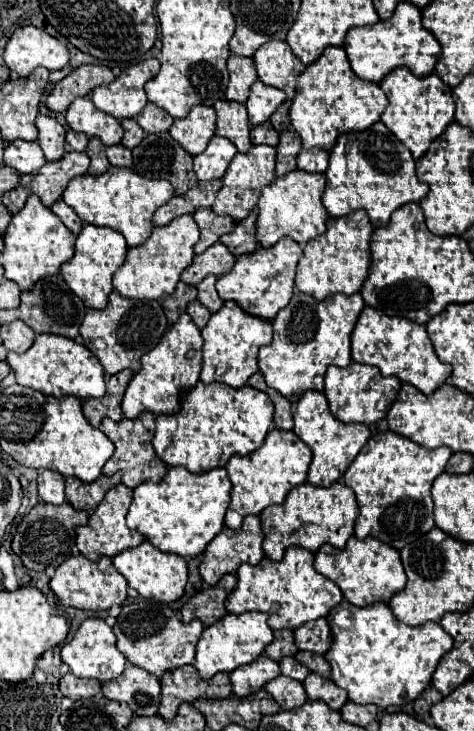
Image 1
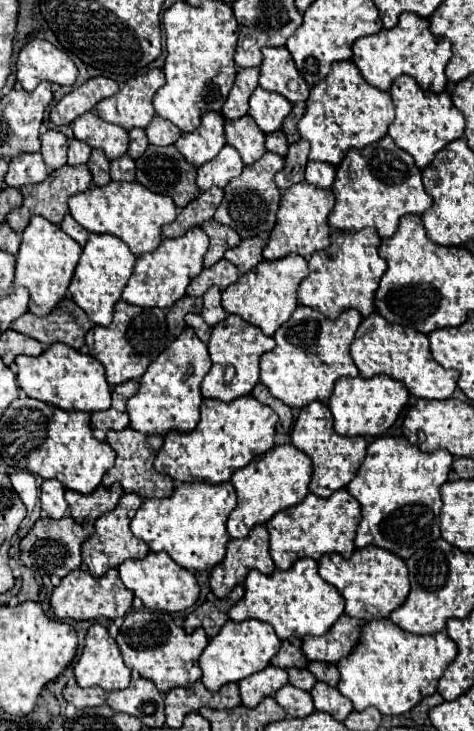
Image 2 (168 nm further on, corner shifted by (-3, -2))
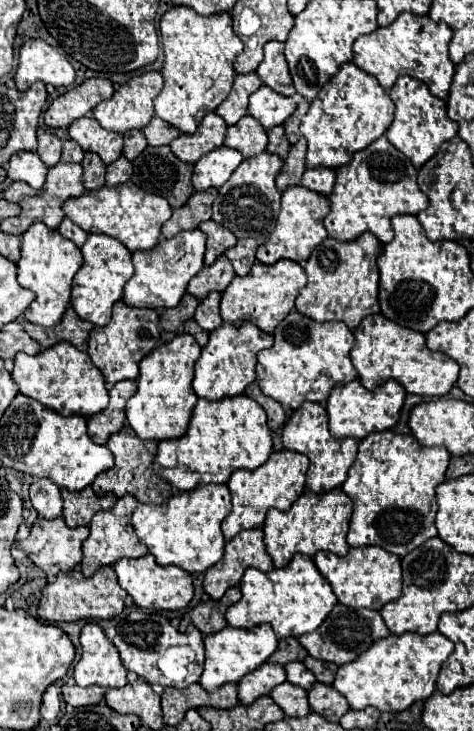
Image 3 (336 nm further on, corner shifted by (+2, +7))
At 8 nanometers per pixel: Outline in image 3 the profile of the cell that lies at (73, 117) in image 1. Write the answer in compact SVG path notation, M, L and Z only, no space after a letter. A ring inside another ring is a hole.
M82 117L70 125L70 139L74 139L84 151L100 155L100 159L110 165L122 155L122 135L102 129L94 117Z

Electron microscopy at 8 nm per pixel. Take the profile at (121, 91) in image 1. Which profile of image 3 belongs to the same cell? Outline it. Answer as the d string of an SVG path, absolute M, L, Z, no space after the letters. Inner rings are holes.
M148 71L148 73L142 73L134 79L130 79L128 83L124 83L114 95L112 99L106 99L102 101L94 111L92 115L98 119L98 123L108 129L108 131L114 131L114 133L124 133L124 131L130 131L130 129L142 129L150 123L150 119L154 117L154 99L158 97L158 93L162 91L162 85L164 85L164 79L158 71Z

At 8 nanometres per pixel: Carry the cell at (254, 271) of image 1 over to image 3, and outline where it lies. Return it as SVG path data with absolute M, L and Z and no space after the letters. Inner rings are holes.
M278 261L276 265L256 263L246 277L234 277L232 283L222 293L220 313L226 323L240 325L244 321L254 323L264 333L272 335L276 325L294 309L294 299L306 287L306 273L300 263Z

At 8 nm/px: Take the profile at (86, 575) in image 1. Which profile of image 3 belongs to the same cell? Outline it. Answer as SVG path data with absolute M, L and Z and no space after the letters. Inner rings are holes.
M102 567L90 579L80 571L60 573L54 583L48 583L38 603L38 615L44 621L80 621L80 619L114 619L124 609L126 591L118 585L112 567Z

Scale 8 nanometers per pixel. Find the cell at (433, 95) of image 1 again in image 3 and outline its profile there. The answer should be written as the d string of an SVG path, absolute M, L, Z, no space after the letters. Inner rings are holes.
M408 75L400 77L392 87L390 97L396 105L396 113L390 129L386 131L386 137L396 149L400 149L400 153L404 153L412 161L416 169L420 169L438 151L438 147L444 141L450 141L456 135L458 123L448 117L446 101L432 95L428 85L414 77L408 77Z

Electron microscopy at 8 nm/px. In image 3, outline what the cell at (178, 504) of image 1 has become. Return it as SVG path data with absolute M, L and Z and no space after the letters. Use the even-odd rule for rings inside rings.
M198 485L194 491L174 493L162 505L140 503L132 515L132 527L158 565L176 565L186 573L204 573L224 557L226 539L220 525L230 513L230 507L226 485Z

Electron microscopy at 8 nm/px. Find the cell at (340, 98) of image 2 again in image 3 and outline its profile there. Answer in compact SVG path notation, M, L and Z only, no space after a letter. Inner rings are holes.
M344 63L338 73L324 85L318 97L312 101L308 115L300 123L300 133L308 141L306 163L310 169L328 167L338 169L350 163L346 153L366 149L372 141L382 137L394 119L394 103L390 95L354 63Z

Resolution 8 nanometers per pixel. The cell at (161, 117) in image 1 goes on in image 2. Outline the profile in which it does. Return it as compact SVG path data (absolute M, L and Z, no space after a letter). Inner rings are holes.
M155 116L149 126L145 128L145 134L149 138L149 144L155 144L155 146L167 146L167 144L175 144L177 138L181 136L181 130L167 122L165 118L159 118Z

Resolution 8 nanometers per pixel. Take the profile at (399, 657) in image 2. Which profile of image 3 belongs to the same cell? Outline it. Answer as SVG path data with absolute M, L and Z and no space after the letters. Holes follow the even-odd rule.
M442 633L418 635L390 635L386 639L376 641L366 653L362 653L356 661L346 663L338 669L334 687L340 695L346 697L350 709L366 709L376 707L378 711L398 713L408 709L416 701L424 701L436 689L436 677L440 673L442 663L450 657L454 643L446 639Z

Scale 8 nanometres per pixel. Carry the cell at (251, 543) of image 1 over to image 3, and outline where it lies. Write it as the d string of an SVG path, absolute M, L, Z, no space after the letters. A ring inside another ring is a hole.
M262 529L242 531L240 535L226 543L226 553L222 561L206 571L204 591L218 601L228 587L240 583L248 567L256 567L264 573L272 569L272 559L266 553Z

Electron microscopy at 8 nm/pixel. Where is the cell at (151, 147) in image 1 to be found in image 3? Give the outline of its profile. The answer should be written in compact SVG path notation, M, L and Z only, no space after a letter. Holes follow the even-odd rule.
M146 147L134 161L132 183L170 201L172 209L182 207L192 189L192 165L180 161L170 147Z

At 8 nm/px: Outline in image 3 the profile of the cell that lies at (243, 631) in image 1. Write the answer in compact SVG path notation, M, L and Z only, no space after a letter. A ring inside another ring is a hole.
M258 625L252 629L234 629L226 627L220 633L212 633L204 639L206 645L206 663L200 677L200 685L210 693L224 683L238 683L246 673L258 669L266 659L276 651L278 639L270 625Z

